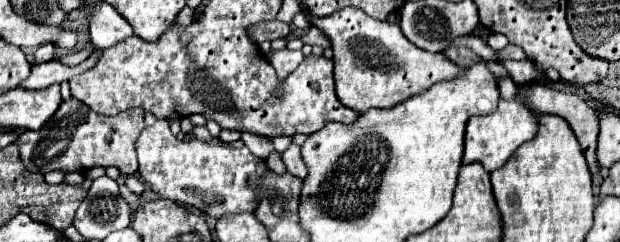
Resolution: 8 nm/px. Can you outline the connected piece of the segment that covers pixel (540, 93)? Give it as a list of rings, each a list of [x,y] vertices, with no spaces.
[[[520,84],[518,88],[518,98],[522,102],[526,102],[526,106],[530,106],[532,110],[536,112],[550,112],[550,114],[556,114],[556,116],[562,116],[572,132],[576,134],[580,146],[582,146],[582,152],[586,156],[586,162],[590,166],[590,172],[596,174],[598,172],[598,164],[596,164],[596,138],[598,138],[598,116],[596,112],[588,106],[588,102],[584,98],[580,98],[578,94],[572,94],[572,92],[566,92],[566,90],[556,90],[552,86],[546,86],[546,84]]]

